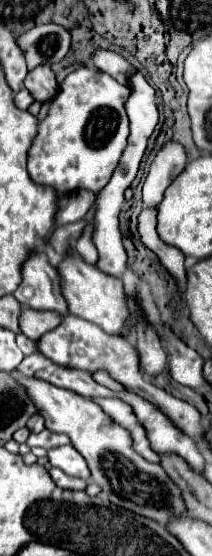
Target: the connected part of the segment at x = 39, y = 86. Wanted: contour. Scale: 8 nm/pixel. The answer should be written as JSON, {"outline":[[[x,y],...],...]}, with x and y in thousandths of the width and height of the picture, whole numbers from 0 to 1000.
{"outline":[[[193,115],[165,126],[146,126],[127,133],[118,144],[118,158],[146,165],[146,173],[184,183],[212,183],[231,176],[250,176],[269,169],[269,144],[259,144],[259,129],[222,119]]]}

